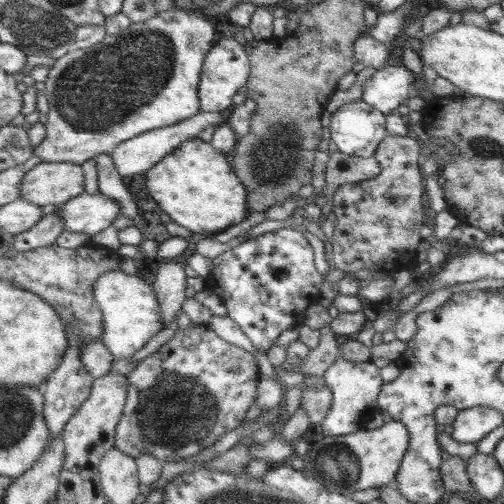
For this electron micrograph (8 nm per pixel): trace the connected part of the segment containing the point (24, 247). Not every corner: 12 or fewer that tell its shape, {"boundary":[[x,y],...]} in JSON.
{"boundary":[[56,212],[14,235],[12,253],[55,244],[63,230]]}

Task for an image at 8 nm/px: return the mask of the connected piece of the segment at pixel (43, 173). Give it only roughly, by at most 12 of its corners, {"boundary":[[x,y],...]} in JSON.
{"boundary":[[42,162],[20,198],[63,205],[85,192],[80,164]]}

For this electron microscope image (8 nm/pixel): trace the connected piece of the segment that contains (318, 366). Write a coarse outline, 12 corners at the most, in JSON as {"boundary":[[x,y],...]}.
{"boundary":[[331,324],[320,328],[319,344],[292,372],[323,376],[340,354]]}

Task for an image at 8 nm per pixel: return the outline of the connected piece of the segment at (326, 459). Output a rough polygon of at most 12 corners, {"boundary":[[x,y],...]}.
{"boundary":[[408,429],[312,442],[308,469],[329,492],[394,484]]}

